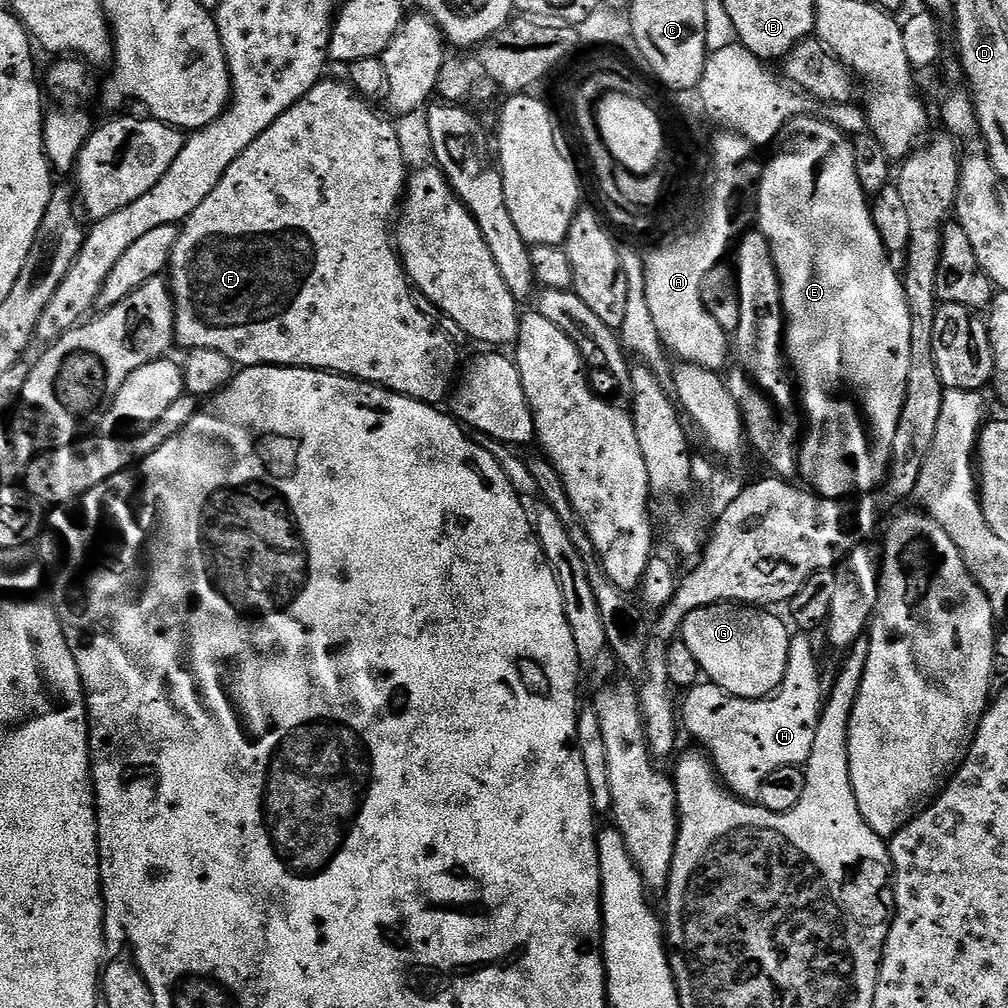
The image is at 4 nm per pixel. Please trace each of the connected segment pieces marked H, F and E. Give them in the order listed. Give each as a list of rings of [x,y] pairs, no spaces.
[[[808,634],[792,636],[788,651],[788,669],[780,688],[763,700],[740,700],[723,692],[717,684],[697,682],[683,693],[684,705],[678,708],[678,720],[684,728],[701,744],[699,747],[710,757],[723,785],[740,800],[759,801],[762,782],[774,774],[774,770],[794,768],[808,763],[810,750],[814,746],[814,734],[818,731],[820,709],[824,707],[826,693],[820,685],[822,666],[816,661],[816,650],[812,646],[813,637]]]
[[[321,79],[320,83],[315,84],[306,95],[301,98],[294,106],[290,106],[290,110],[286,110],[286,114],[282,114],[282,118],[278,118],[278,122],[274,122],[274,126],[270,126],[270,130],[266,130],[261,136],[246,149],[239,158],[230,166],[230,170],[226,170],[226,174],[222,174],[222,182],[218,182],[218,186],[214,186],[214,190],[210,190],[210,195],[206,197],[206,202],[202,202],[202,206],[198,206],[198,210],[194,210],[194,214],[190,214],[183,224],[179,225],[180,233],[178,234],[178,242],[172,251],[170,261],[170,287],[172,290],[172,301],[176,307],[176,338],[175,343],[184,347],[184,350],[212,350],[218,354],[222,354],[227,360],[231,360],[233,365],[253,368],[259,364],[279,364],[289,368],[318,368],[321,372],[335,372],[337,376],[350,376],[354,380],[362,380],[365,384],[375,384],[378,388],[387,388],[390,392],[397,392],[403,396],[409,396],[412,400],[421,400],[423,404],[439,405],[440,399],[447,397],[453,391],[454,381],[458,376],[458,368],[456,372],[456,352],[457,345],[450,342],[450,338],[446,338],[446,334],[442,334],[442,330],[436,325],[433,317],[422,314],[422,310],[418,310],[418,306],[414,306],[414,288],[408,279],[407,272],[404,271],[404,264],[400,260],[400,253],[396,251],[394,236],[390,229],[394,224],[394,217],[397,215],[398,209],[404,198],[404,190],[410,175],[410,168],[404,165],[404,148],[400,145],[400,136],[396,133],[396,128],[388,120],[383,120],[374,109],[371,108],[369,101],[361,96],[351,84],[340,80]]]
[[[809,114],[790,124],[796,133],[780,148],[780,153],[769,164],[765,163],[758,185],[758,231],[770,242],[774,254],[774,266],[780,275],[780,293],[784,303],[786,321],[786,351],[788,362],[798,385],[798,400],[804,403],[808,415],[808,433],[799,441],[800,476],[808,479],[811,491],[828,500],[843,500],[853,494],[867,494],[879,489],[892,462],[894,432],[898,430],[898,420],[902,414],[902,402],[906,398],[906,374],[910,371],[910,310],[906,306],[904,282],[899,271],[892,269],[890,253],[884,249],[876,224],[872,221],[869,197],[858,182],[852,140],[834,125]]]

